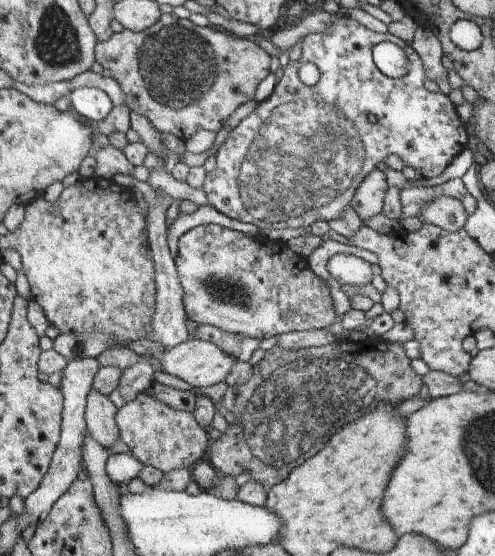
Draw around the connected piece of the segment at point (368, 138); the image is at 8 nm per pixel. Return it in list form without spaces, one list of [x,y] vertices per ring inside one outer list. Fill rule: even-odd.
[[[333,16],[333,25],[325,33],[306,35],[301,43],[302,56],[295,65],[313,61],[321,73],[321,81],[307,87],[297,77],[293,66],[279,78],[271,97],[258,103],[253,113],[233,128],[218,152],[216,166],[206,172],[202,189],[207,203],[231,219],[256,225],[259,229],[311,227],[317,221],[339,219],[361,185],[361,181],[383,163],[391,153],[399,156],[407,167],[415,169],[419,178],[444,175],[451,161],[468,147],[465,124],[457,115],[448,94],[425,88],[425,67],[413,47],[392,33],[378,33],[349,16]],[[381,42],[399,45],[407,53],[409,73],[393,79],[381,73],[372,58],[372,49]]]

